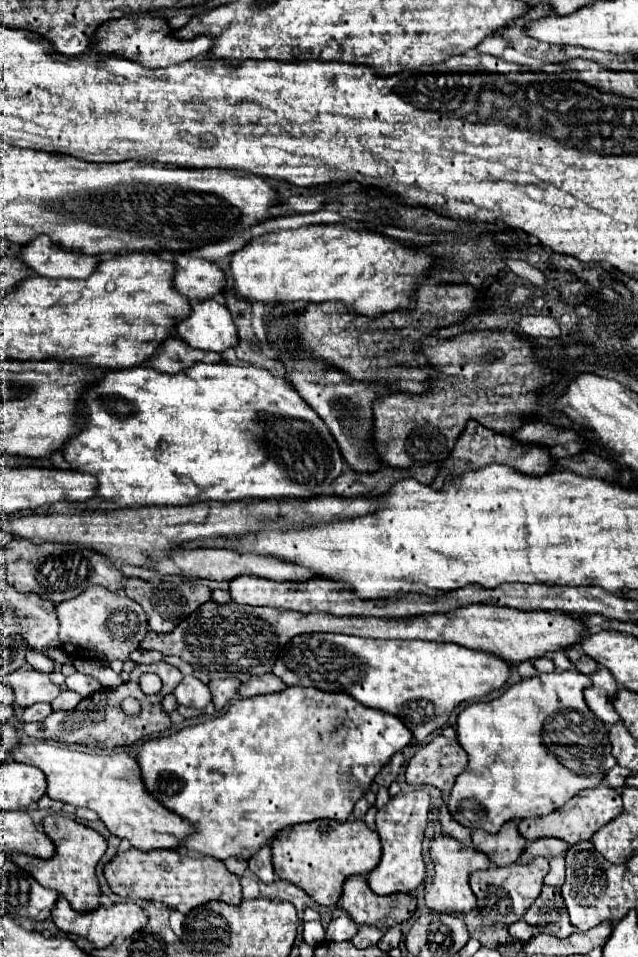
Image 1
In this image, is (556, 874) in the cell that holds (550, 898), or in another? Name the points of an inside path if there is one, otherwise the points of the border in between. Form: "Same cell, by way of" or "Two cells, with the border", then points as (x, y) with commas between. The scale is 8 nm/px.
Two cells, with the border (544, 885), (560, 888)

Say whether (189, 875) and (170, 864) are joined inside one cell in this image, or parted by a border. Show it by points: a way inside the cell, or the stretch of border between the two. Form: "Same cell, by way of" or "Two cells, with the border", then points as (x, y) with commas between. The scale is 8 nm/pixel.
Same cell, by way of (180, 870)

